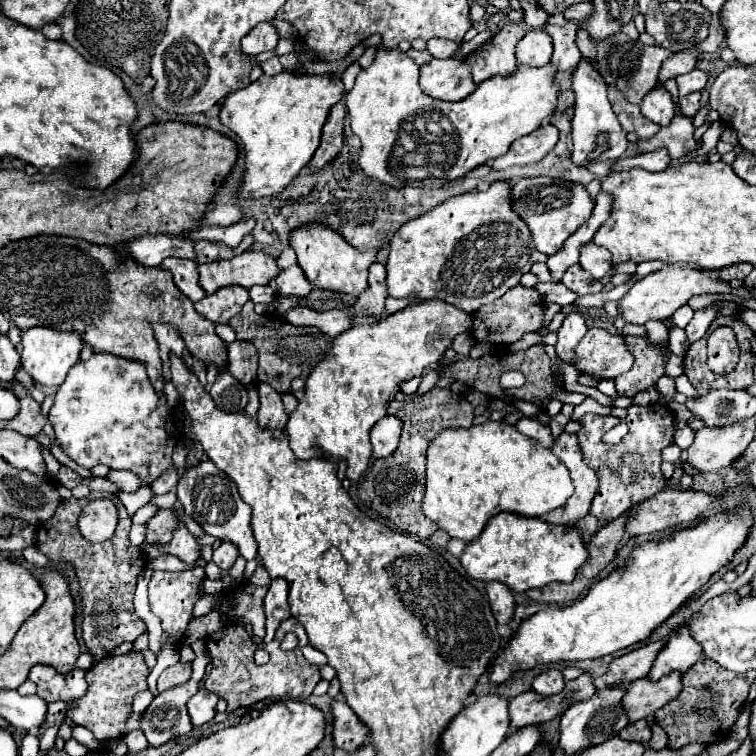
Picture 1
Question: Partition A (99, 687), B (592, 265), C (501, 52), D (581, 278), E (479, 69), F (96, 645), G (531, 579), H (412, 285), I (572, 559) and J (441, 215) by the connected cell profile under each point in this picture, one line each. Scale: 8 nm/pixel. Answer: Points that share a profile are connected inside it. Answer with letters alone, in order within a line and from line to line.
A
B
C E
D
F
G I
H J

